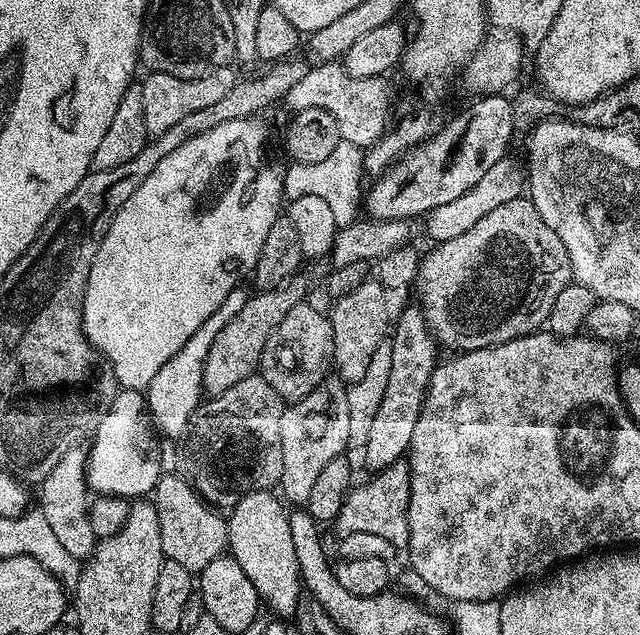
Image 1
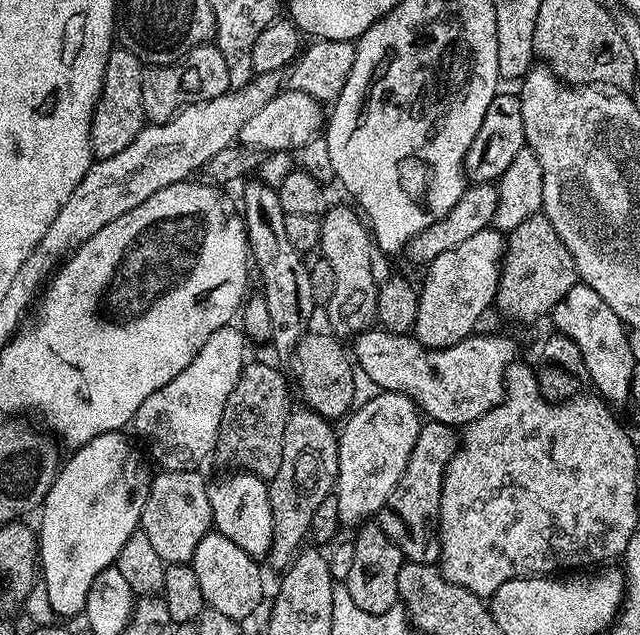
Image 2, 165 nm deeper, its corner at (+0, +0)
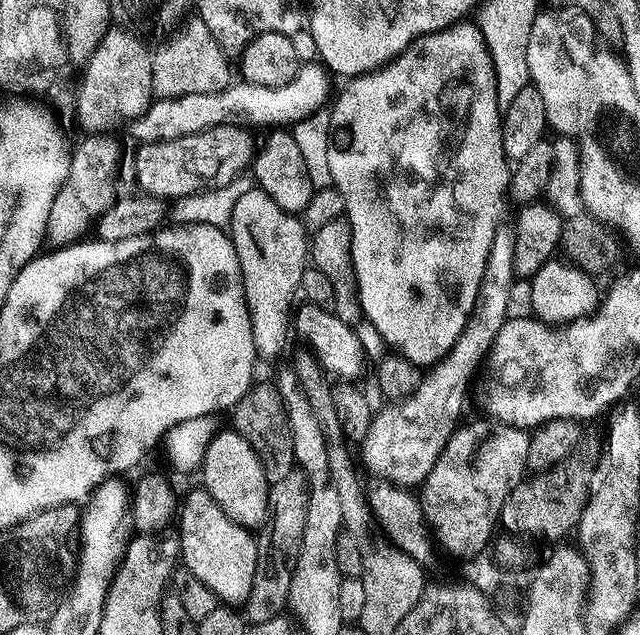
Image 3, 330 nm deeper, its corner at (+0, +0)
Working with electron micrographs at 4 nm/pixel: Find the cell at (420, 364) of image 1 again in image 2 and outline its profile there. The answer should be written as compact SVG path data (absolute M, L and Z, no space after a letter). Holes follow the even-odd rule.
M489 226L483 228L474 238L466 238L454 250L446 250L438 254L426 268L428 273L424 276L424 289L420 288L417 302L417 316L414 327L414 335L417 342L426 348L449 348L458 342L462 342L467 336L477 331L476 323L484 316L484 311L493 307L496 299L496 291L499 288L501 261L506 251L505 233Z

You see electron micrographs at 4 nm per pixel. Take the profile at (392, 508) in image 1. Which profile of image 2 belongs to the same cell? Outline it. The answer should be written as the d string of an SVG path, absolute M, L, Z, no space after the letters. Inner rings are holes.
M437 420L421 423L418 442L414 442L414 448L410 450L410 462L406 462L406 470L398 486L378 514L381 530L386 534L386 538L390 538L390 542L399 546L405 561L413 560L419 564L430 565L437 563L440 554L438 521L442 482L446 466L457 447L458 436L453 425Z

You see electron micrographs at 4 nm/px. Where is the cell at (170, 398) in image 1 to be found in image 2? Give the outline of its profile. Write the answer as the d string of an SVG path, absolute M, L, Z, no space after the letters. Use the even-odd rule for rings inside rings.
M239 327L214 330L190 366L166 382L162 390L154 390L154 394L138 406L134 429L163 471L190 472L199 469L199 464L208 455L213 455L216 437L220 434L222 410L230 398L230 390L238 386L238 378L246 363L244 344L246 337Z

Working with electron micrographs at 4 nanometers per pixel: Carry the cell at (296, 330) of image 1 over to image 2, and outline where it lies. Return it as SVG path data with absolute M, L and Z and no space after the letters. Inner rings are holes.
M315 330L309 331L296 345L296 384L300 387L300 396L307 407L323 416L329 422L339 421L349 415L353 407L352 372L353 361L339 339L335 335L323 336ZM340 343L340 344L339 344ZM345 352L345 353L344 353ZM340 416L340 417L339 417Z

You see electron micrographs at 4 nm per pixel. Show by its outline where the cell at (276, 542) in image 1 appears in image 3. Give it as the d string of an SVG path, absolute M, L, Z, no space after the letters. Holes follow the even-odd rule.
M235 430L217 431L214 439L206 446L206 454L204 455L204 463L202 465L202 473L204 472L203 491L210 494L210 498L214 498L214 502L218 502L218 506L222 506L222 514L226 514L226 518L233 520L238 526L249 530L257 530L269 523L270 513L268 510L268 490L269 482L266 478L266 470L262 470L262 462L258 458L258 454L254 454L254 450L250 446L250 442L246 442L246 438L242 438L242 434L238 434Z

